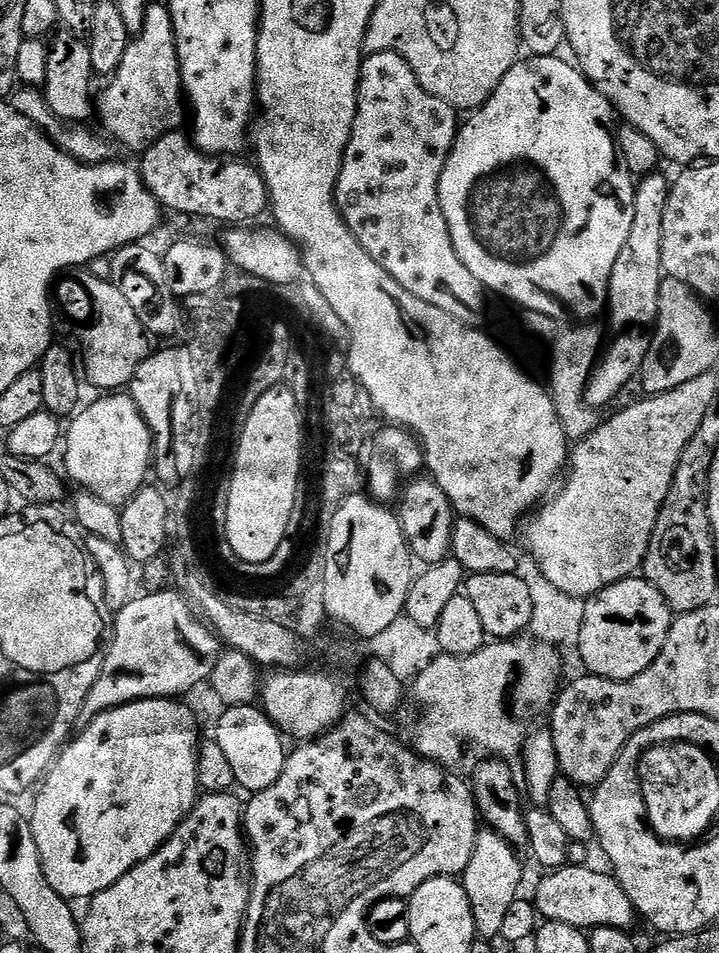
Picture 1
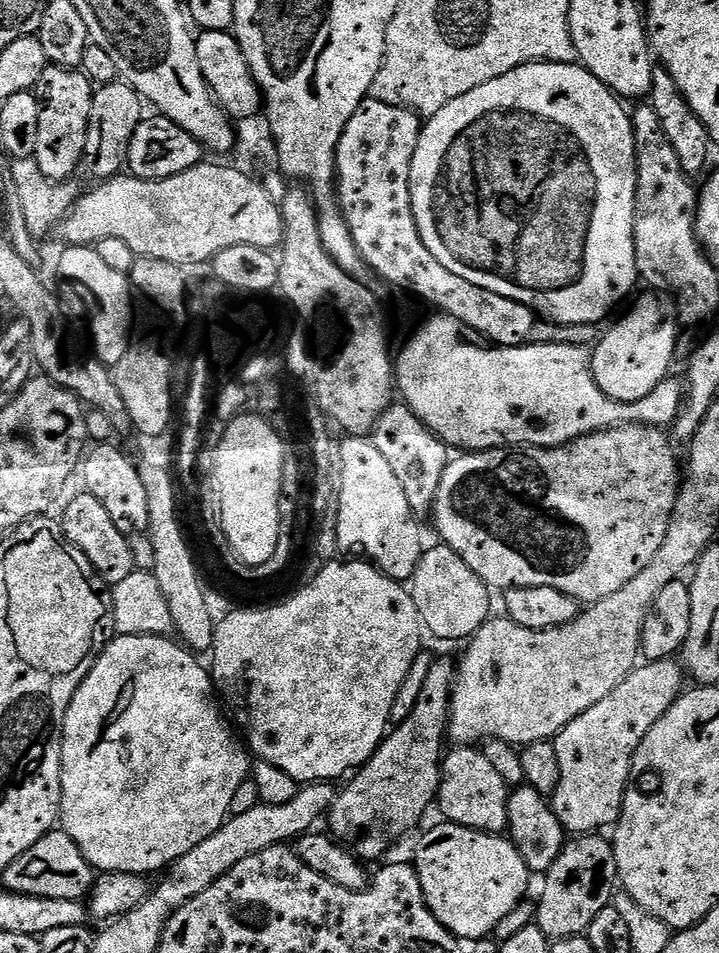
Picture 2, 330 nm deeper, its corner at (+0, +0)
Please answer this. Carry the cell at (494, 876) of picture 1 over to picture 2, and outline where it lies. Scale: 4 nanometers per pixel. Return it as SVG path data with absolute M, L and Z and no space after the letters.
M456 746L443 757L440 766L438 808L445 821L473 828L475 832L500 834L507 827L509 785L476 746Z

